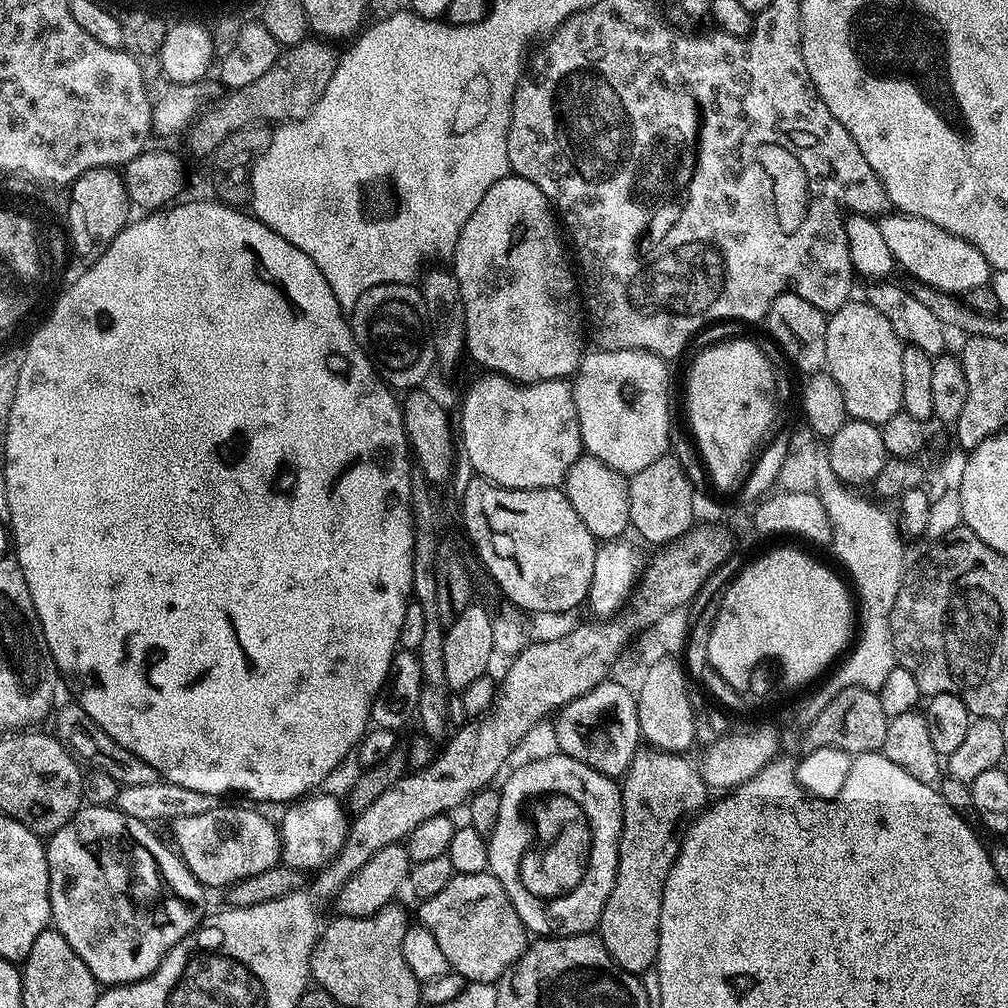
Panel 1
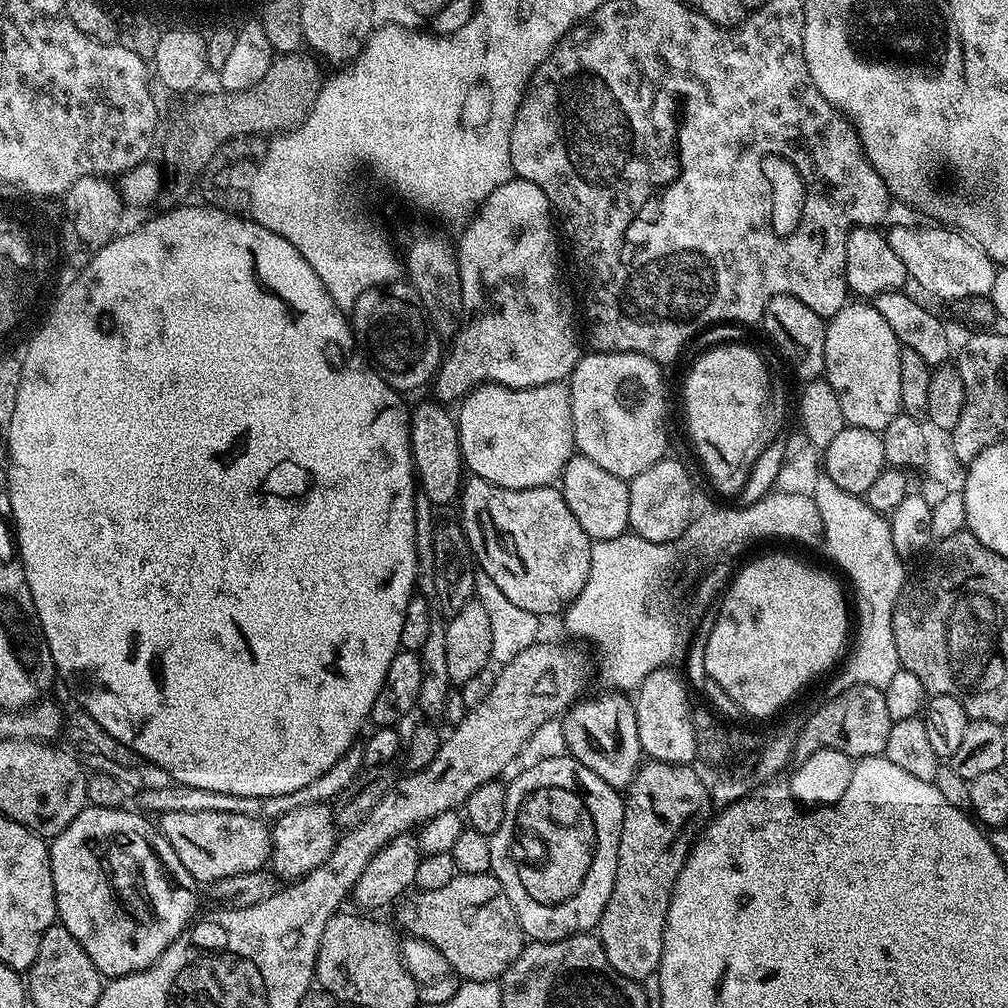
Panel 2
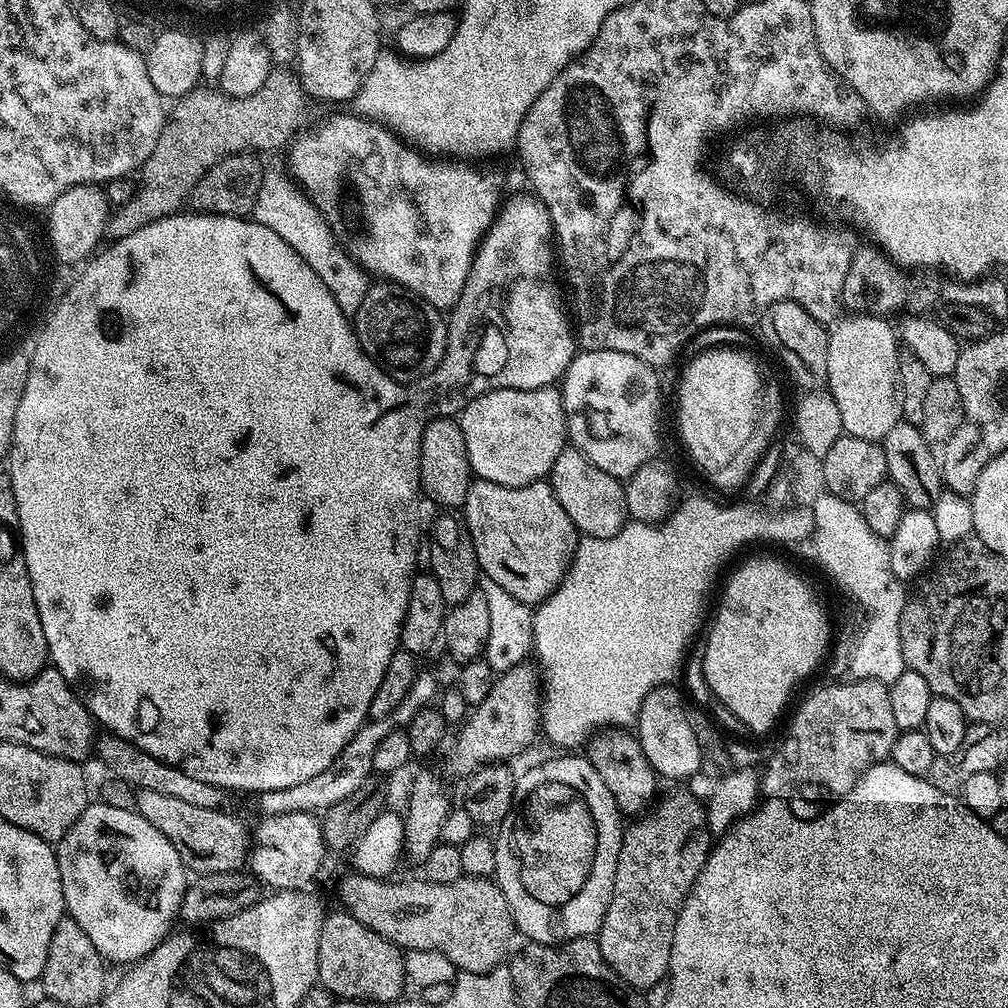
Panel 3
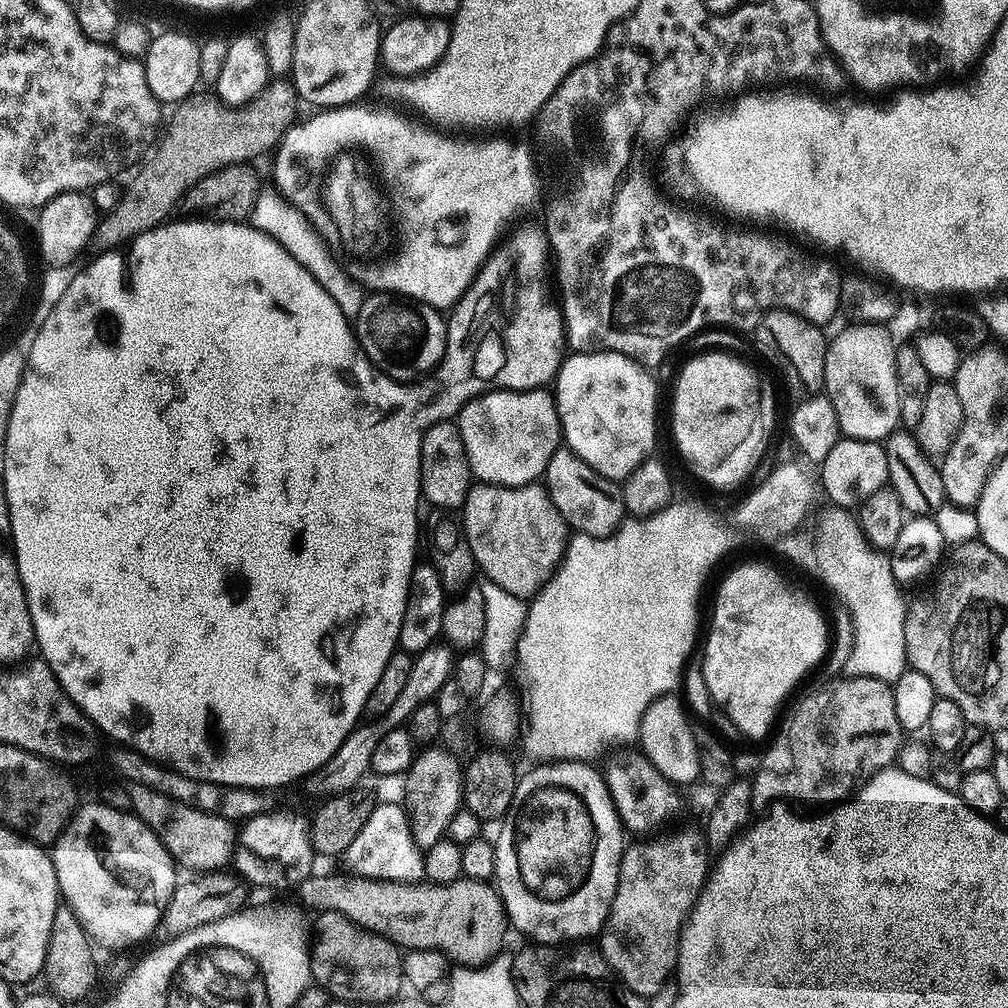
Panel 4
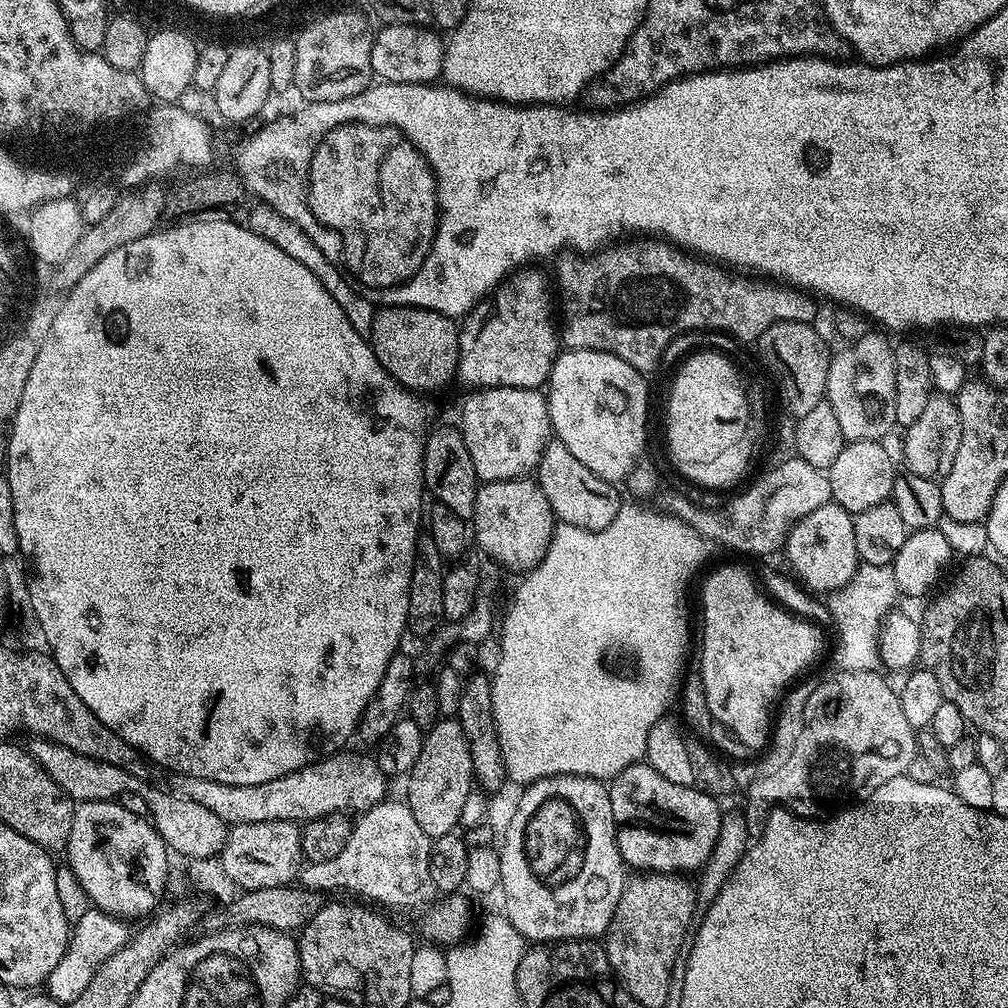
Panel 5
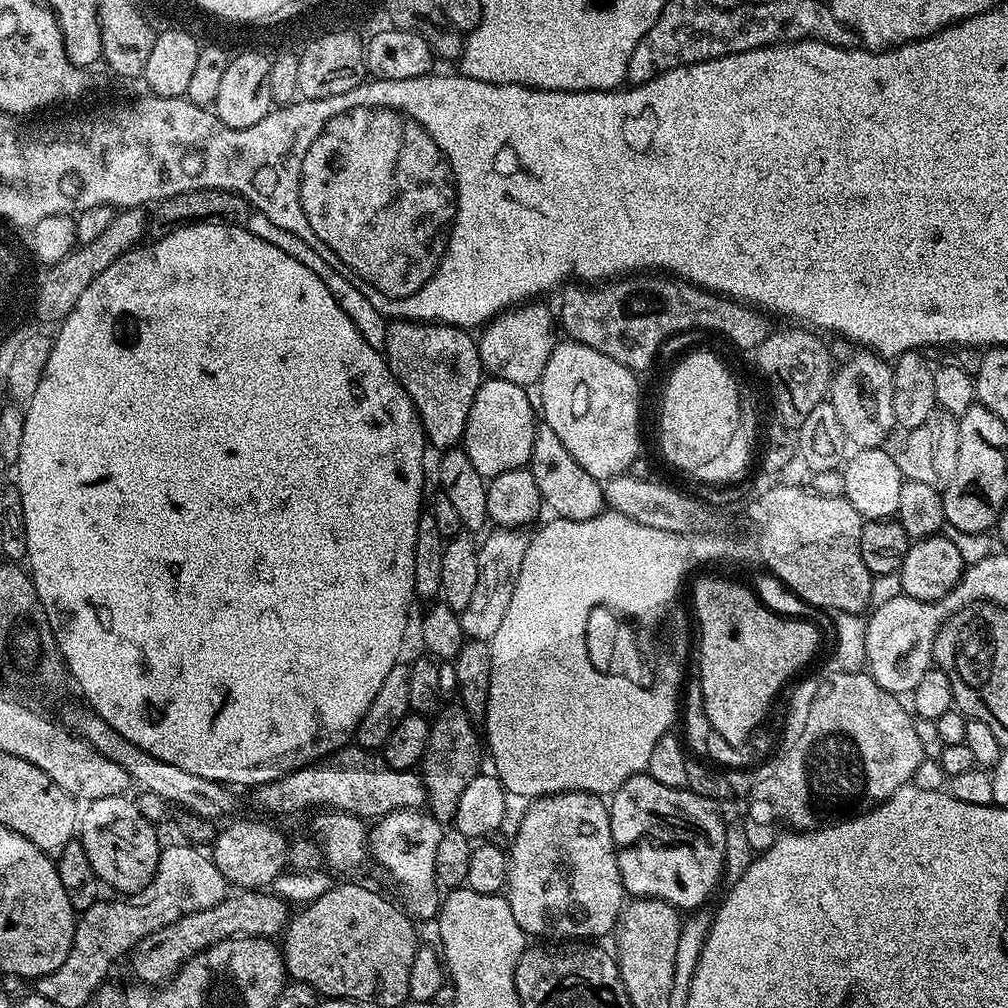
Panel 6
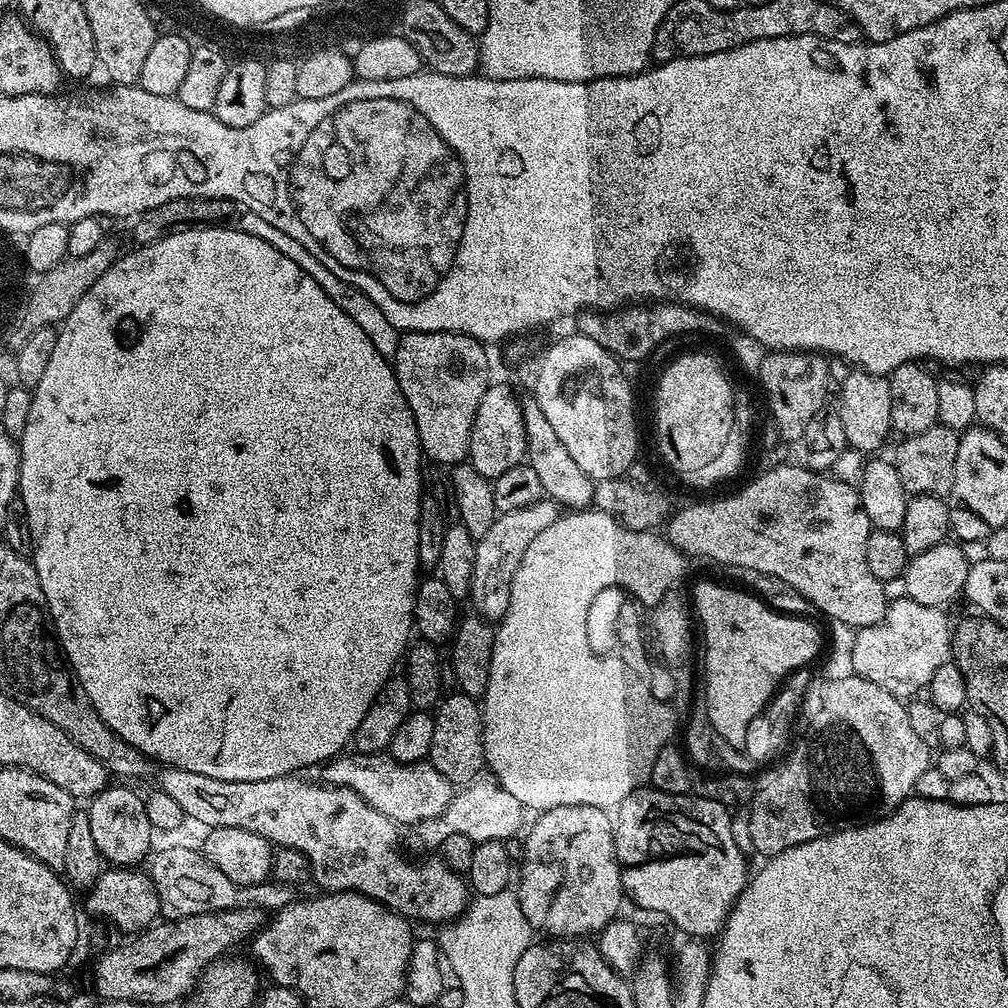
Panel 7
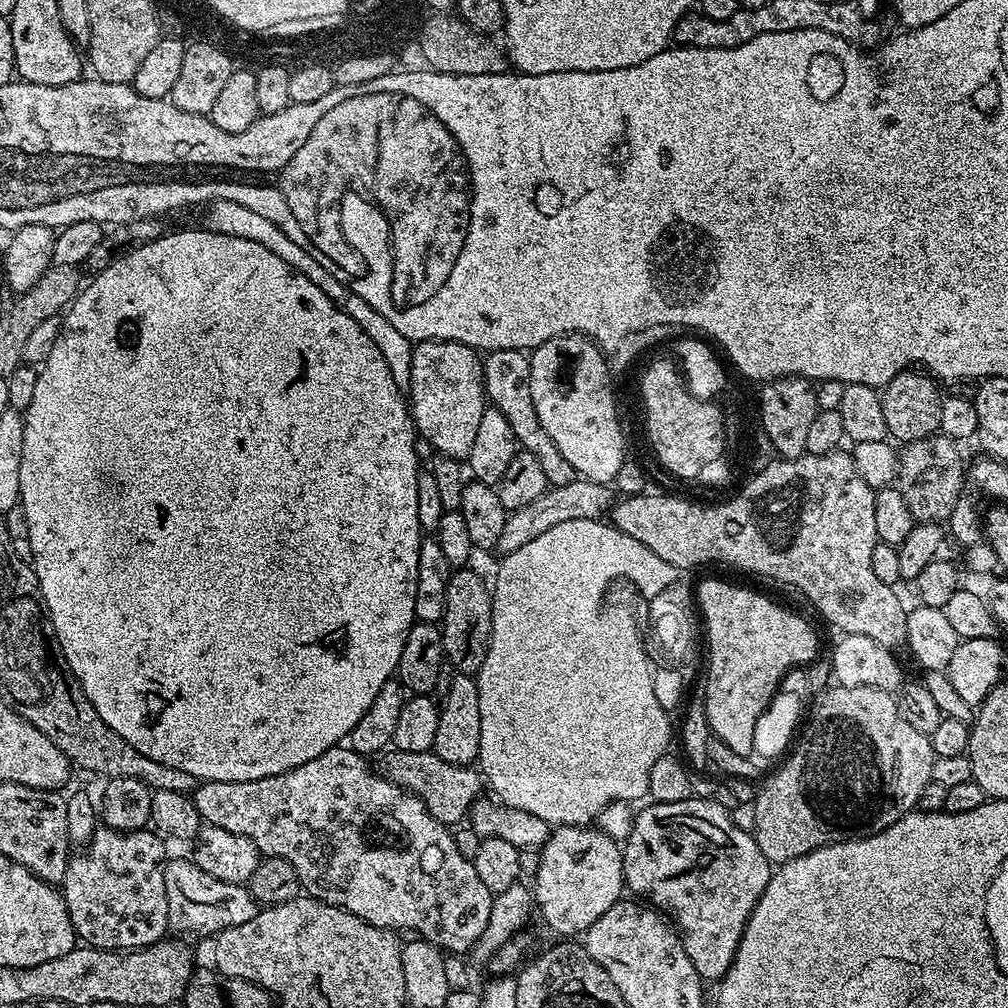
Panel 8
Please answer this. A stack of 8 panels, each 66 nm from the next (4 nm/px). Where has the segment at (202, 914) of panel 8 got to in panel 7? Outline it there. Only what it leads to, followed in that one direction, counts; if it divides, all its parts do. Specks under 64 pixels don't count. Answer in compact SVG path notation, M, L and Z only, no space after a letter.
M164 848L156 857L153 855L150 875L160 893L160 911L169 920L180 920L184 916L206 914L207 912L225 912L231 908L251 906L263 908L267 913L275 914L280 909L294 903L293 885L284 884L275 878L269 878L262 884L241 886L230 882L218 866L208 861L203 851L192 848Z

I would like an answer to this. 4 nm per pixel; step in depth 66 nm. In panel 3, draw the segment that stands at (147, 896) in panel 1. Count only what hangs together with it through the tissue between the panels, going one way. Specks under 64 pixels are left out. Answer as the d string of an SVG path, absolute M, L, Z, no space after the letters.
M101 803L95 807L96 820L77 820L56 848L64 907L70 919L82 926L86 938L94 942L105 961L131 966L149 956L173 931L172 919L177 919L190 876L166 834L154 830L154 826L150 826L139 812L131 808L115 809Z

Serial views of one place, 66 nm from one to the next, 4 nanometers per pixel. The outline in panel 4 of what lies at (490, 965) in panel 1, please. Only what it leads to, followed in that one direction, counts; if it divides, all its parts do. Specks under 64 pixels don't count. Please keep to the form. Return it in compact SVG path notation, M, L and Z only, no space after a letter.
M313 874L298 885L300 900L313 914L337 912L350 922L384 936L401 950L418 949L438 951L456 966L479 966L490 960L498 951L506 929L504 903L491 883L461 878L449 884L421 882L398 884L393 880L366 880L361 876L319 876Z

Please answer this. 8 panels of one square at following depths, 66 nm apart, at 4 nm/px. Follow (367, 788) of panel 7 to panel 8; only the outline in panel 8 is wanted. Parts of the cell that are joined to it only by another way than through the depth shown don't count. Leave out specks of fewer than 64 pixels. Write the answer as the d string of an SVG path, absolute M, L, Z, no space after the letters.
M397 752L385 762L382 772L397 787L418 797L435 820L456 826L469 815L469 809L481 795L482 776L475 767L466 764L451 764L438 758L435 752Z

